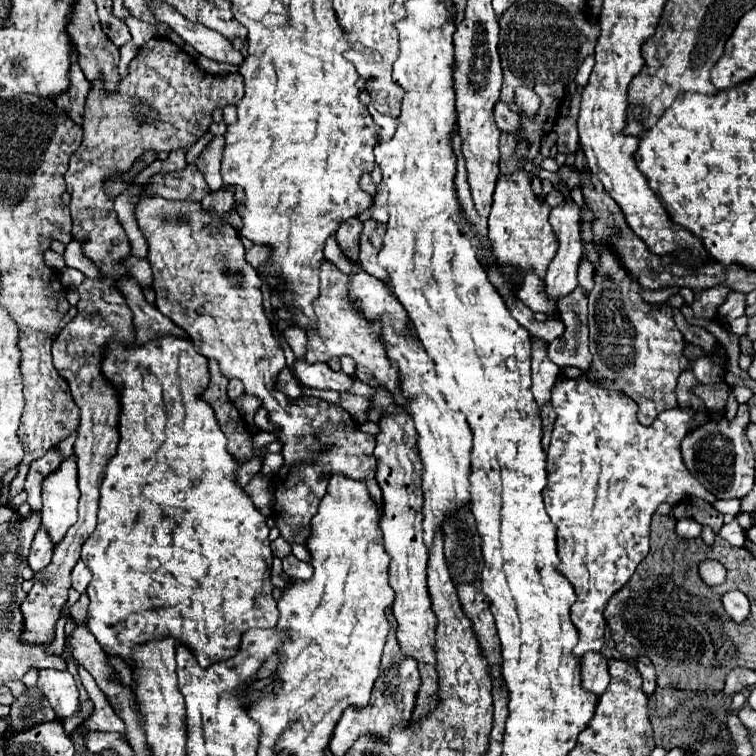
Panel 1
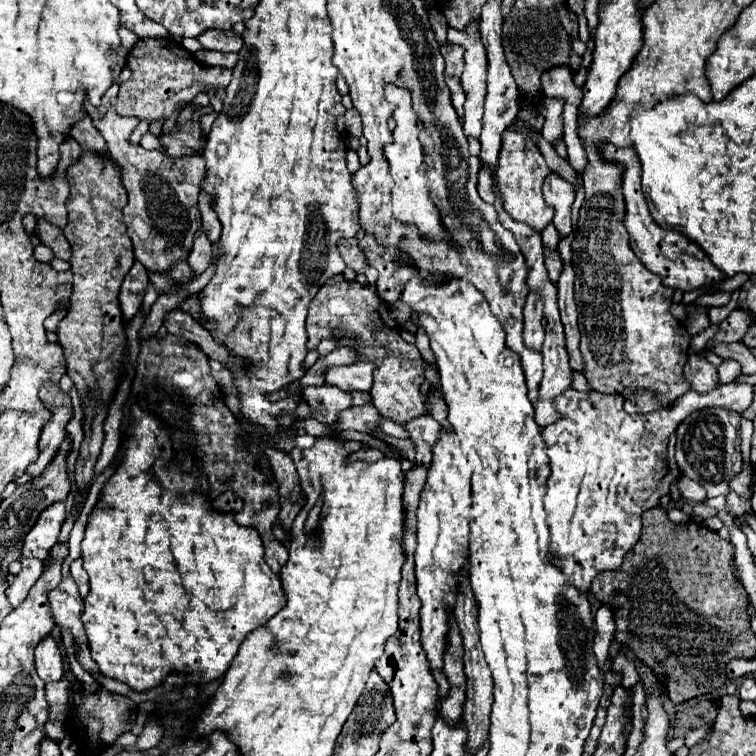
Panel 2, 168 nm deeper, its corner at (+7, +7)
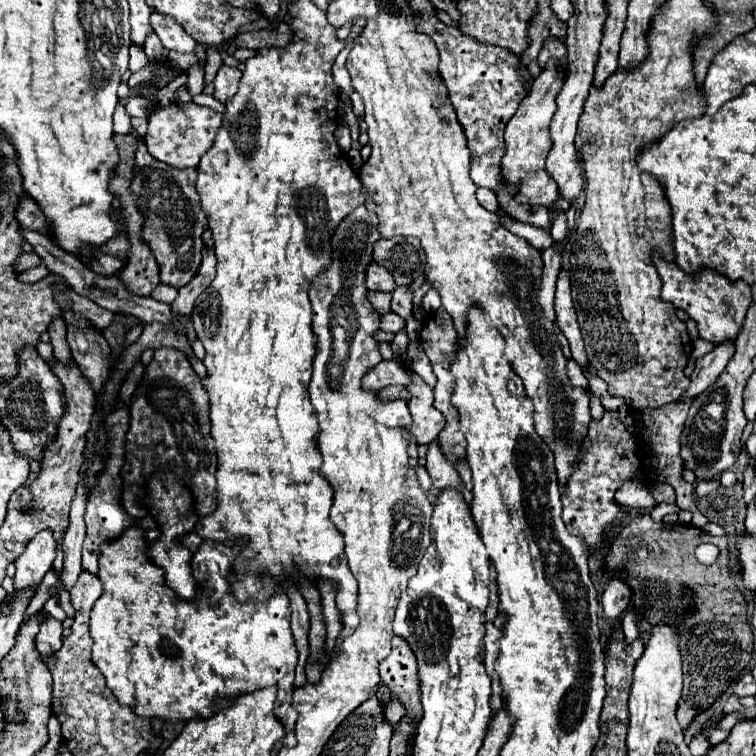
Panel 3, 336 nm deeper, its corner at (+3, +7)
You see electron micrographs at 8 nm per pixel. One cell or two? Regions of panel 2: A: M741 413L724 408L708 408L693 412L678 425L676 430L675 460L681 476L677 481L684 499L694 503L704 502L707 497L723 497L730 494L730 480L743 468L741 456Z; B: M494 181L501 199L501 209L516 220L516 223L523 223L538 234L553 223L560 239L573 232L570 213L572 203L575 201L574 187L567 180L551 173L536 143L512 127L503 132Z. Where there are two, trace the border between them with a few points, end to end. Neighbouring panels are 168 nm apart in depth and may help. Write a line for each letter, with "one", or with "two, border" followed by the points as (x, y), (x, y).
A: two, border (681, 475), (686, 475), (690, 479), (697, 481), (705, 489), (707, 496)
B: two, border (550, 172), (543, 179), (541, 191), (543, 201), (552, 209), (552, 222)

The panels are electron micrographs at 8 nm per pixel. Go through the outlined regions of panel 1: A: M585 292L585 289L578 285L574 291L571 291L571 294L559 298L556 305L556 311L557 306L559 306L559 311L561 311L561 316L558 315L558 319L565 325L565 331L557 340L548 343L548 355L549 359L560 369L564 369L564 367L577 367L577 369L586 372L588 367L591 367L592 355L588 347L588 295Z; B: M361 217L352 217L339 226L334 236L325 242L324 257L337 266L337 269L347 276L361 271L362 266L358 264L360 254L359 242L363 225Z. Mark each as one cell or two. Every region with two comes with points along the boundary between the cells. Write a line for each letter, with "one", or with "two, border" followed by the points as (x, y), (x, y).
A: one
B: two, border (334, 236), (338, 247), (356, 263)

